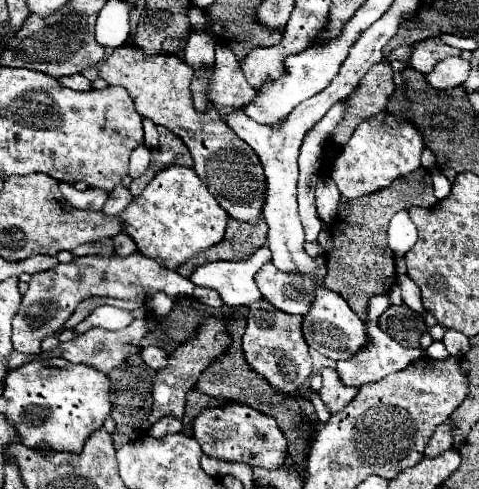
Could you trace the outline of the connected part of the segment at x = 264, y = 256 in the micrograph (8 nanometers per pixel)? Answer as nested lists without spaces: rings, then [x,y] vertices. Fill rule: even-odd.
[[[265,245],[247,261],[215,261],[201,265],[189,279],[199,287],[217,289],[223,303],[231,309],[247,307],[261,299],[261,291],[255,285],[255,273],[271,259],[272,253]]]

